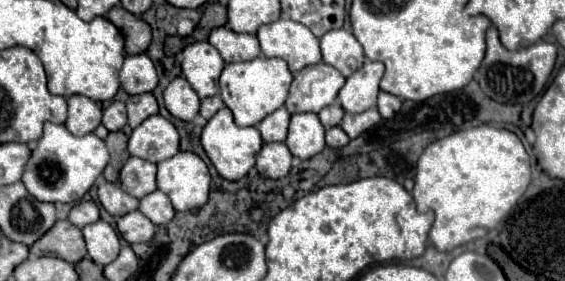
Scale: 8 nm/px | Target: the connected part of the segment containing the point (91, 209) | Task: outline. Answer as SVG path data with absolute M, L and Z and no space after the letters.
M93 201L77 203L77 205L73 205L73 209L69 211L69 221L81 229L81 227L85 227L85 225L89 225L89 223L99 221L99 209L97 209L97 205L95 205Z

